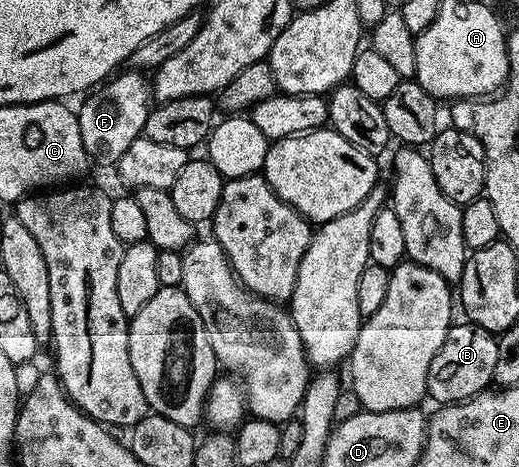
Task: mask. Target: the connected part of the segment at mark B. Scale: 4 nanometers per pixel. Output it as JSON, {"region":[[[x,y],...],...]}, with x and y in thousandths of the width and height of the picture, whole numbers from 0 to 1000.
{"region":[[[906,687],[879,690],[861,709],[857,730],[834,764],[823,801],[823,846],[840,854],[840,865],[894,863],[940,835],[950,820],[950,790],[958,784],[961,728],[934,702]]]}

